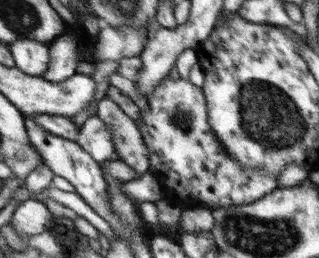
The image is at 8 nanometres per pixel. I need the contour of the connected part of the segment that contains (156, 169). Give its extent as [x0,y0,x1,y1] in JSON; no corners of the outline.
[137,77,277,209]

